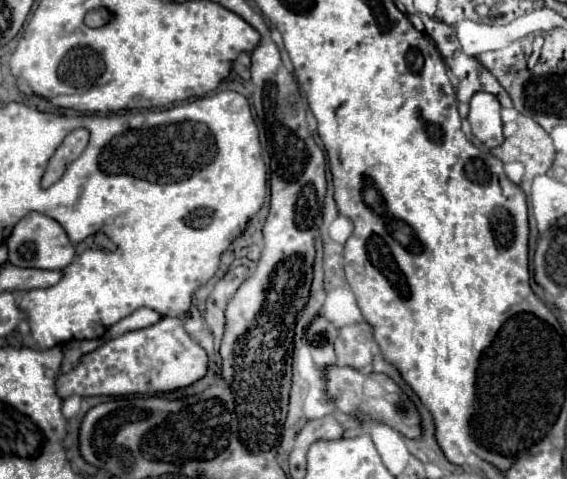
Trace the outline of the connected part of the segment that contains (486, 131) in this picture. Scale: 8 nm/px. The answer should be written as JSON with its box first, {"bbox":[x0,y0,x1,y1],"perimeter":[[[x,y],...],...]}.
{"bbox":[468,92,504,148],"perimeter":[[[478,92],[470,100],[468,122],[472,126],[474,136],[486,146],[494,148],[504,142],[502,136],[502,118],[500,118],[500,102],[494,94]]]}

